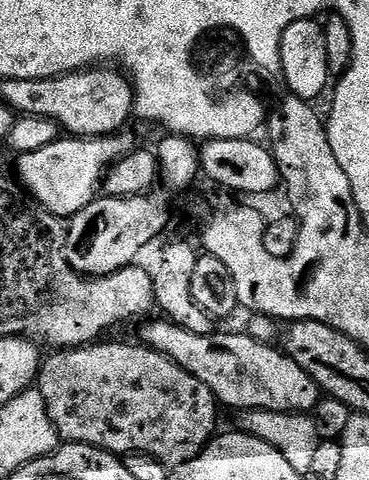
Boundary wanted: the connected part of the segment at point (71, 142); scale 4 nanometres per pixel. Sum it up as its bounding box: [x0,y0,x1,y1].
[18,130,137,218]

